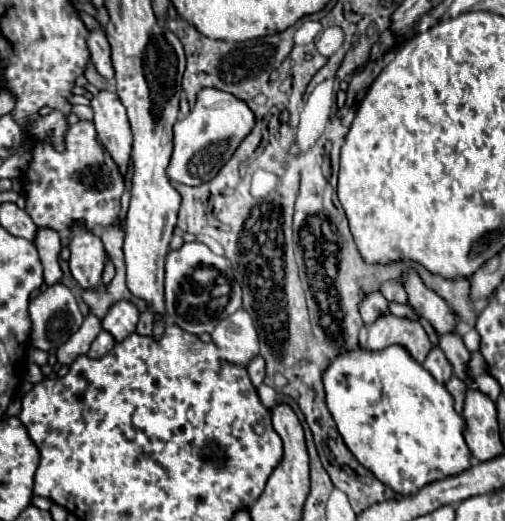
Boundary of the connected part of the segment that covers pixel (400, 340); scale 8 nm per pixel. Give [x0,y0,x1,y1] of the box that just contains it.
[365,315,433,363]

